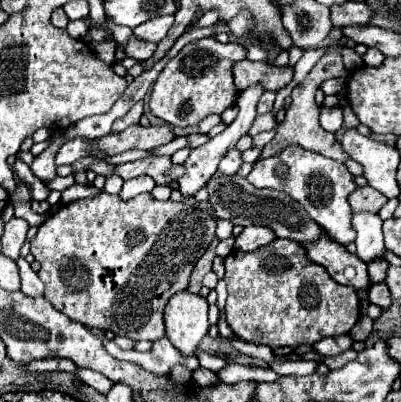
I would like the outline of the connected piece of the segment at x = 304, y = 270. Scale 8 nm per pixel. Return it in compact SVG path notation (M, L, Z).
M273 240L271 244L253 250L253 252L241 252L233 250L225 258L225 282L227 282L227 324L235 332L237 338L253 342L253 344L265 344L265 346L301 346L327 338L327 336L343 336L349 334L349 330L359 320L359 296L351 286L337 284L329 272L321 264L313 264L307 256L307 250L303 244L295 240Z

